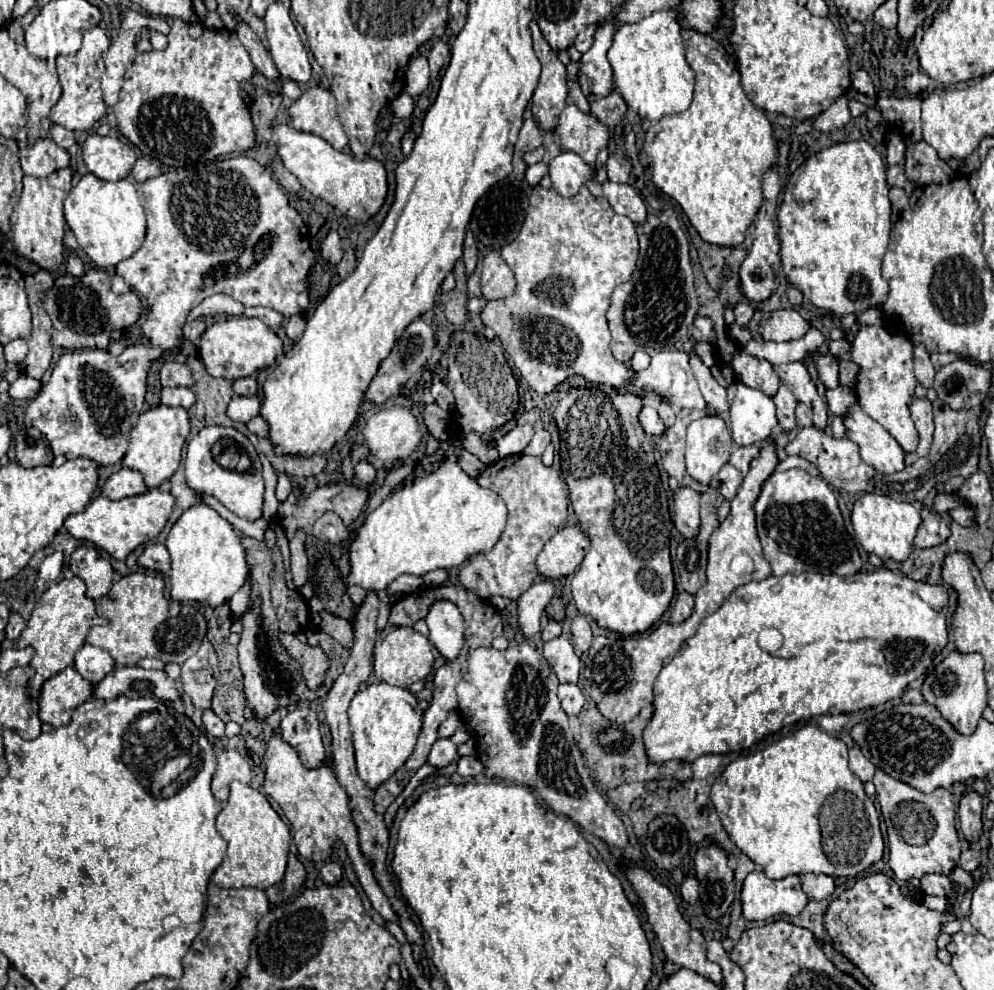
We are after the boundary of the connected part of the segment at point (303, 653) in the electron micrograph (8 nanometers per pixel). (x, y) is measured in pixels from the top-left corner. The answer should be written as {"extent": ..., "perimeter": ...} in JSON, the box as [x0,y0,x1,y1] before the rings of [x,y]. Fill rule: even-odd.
{"extent":[280,633,330,689],"perimeter":[[[280,633],[280,641],[286,647],[286,651],[300,663],[306,685],[310,689],[318,689],[324,683],[324,677],[330,667],[328,655],[320,647],[300,643],[292,633]]]}

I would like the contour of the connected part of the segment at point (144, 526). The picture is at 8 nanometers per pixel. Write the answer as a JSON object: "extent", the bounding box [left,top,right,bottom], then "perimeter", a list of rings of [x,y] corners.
{"extent":[64,481,174,559],"perimeter":[[[164,481],[159,489],[150,489],[142,495],[126,497],[120,501],[110,501],[106,497],[96,497],[82,513],[70,515],[64,527],[70,531],[74,539],[84,539],[94,543],[96,547],[108,551],[114,559],[126,559],[138,545],[154,541],[158,533],[168,523],[172,515],[174,497],[170,493],[170,482]]]}

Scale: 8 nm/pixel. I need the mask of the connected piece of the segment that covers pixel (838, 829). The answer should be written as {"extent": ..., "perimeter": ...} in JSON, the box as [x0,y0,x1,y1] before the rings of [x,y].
{"extent":[710,725,884,879],"perimeter":[[[806,725],[754,755],[734,759],[714,781],[710,797],[732,843],[760,865],[768,879],[804,873],[856,877],[882,859],[884,841],[878,813],[864,793],[862,781],[848,769],[848,747],[818,725]]]}

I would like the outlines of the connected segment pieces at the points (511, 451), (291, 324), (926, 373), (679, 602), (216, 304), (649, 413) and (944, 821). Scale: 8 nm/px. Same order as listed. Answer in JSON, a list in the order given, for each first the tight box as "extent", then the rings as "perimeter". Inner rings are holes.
[{"extent":[496,425,534,457],"perimeter":[[[518,425],[518,427],[514,427],[508,435],[504,435],[502,439],[496,441],[500,457],[522,455],[532,437],[534,437],[534,429],[530,425]]]},{"extent":[286,315,306,341],"perimeter":[[[294,315],[286,325],[286,335],[292,341],[298,341],[302,337],[302,331],[306,329],[306,319],[302,315]]]},{"extent":[914,345,936,389],"perimeter":[[[922,345],[914,347],[914,375],[916,375],[916,379],[918,379],[920,385],[924,385],[926,389],[932,387],[936,371],[934,371],[934,367],[930,363],[928,351]]]},{"extent":[670,591,694,623],"perimeter":[[[680,591],[678,597],[676,597],[676,603],[674,603],[674,611],[672,611],[672,617],[670,621],[672,623],[682,623],[684,619],[688,619],[694,611],[694,595],[686,593],[686,591]]]},{"extent":[187,295,244,321],"perimeter":[[[212,295],[204,299],[188,315],[187,320],[193,321],[201,317],[216,317],[216,315],[241,316],[244,313],[244,305],[238,303],[230,295]]]},{"extent":[640,405,664,435],"perimeter":[[[644,405],[640,411],[640,425],[644,427],[644,431],[648,435],[662,435],[664,433],[664,423],[660,421],[658,411],[648,405]]]},{"extent":[874,771,960,881],"perimeter":[[[876,771],[874,785],[878,801],[882,807],[882,817],[888,827],[888,849],[890,849],[890,869],[900,881],[910,881],[912,877],[922,877],[930,873],[948,875],[960,859],[960,841],[956,833],[956,805],[946,789],[936,789],[934,793],[922,793],[884,771]]]}]

